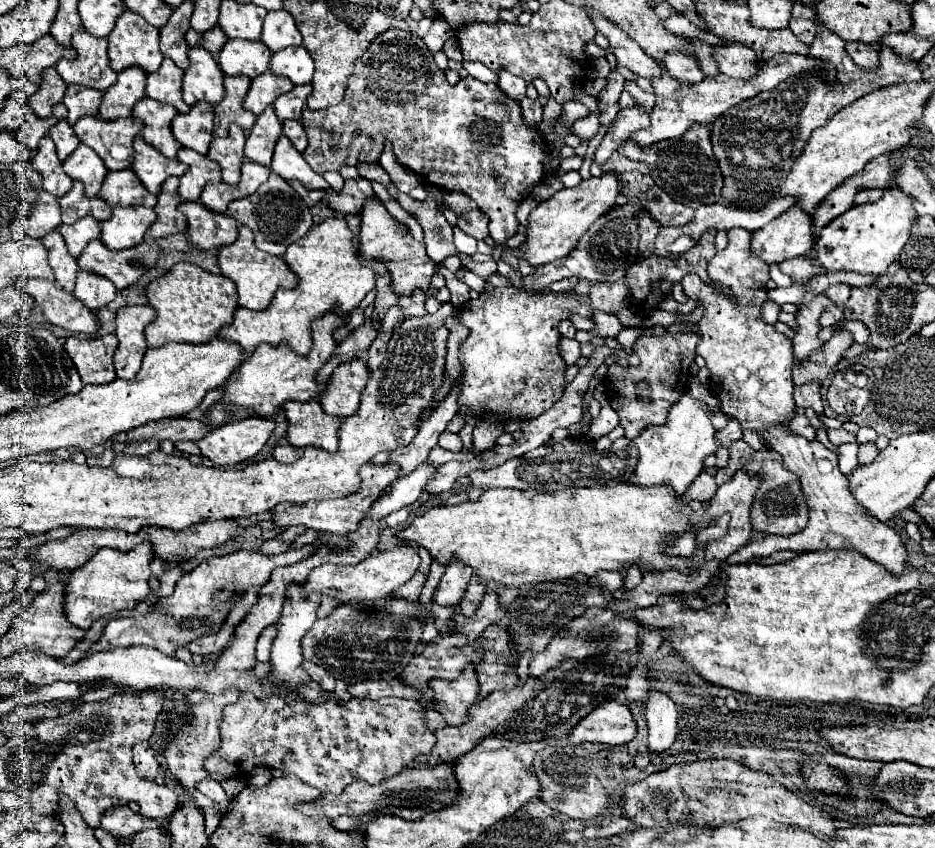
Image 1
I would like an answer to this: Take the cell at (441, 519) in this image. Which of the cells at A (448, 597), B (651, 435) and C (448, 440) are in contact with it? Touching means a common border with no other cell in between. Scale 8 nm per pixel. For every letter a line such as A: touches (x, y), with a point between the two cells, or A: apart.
A: touches (463, 562)
B: touches (657, 485)
C: apart

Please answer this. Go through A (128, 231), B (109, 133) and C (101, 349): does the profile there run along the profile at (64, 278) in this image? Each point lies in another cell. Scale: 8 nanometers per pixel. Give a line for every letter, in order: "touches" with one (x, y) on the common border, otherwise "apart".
A: apart
B: apart
C: apart

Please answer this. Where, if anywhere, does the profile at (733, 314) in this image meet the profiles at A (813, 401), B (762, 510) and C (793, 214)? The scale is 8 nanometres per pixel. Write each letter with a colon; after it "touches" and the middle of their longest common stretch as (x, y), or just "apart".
A: touches (793, 397)
B: touches (802, 493)
C: touches (750, 245)

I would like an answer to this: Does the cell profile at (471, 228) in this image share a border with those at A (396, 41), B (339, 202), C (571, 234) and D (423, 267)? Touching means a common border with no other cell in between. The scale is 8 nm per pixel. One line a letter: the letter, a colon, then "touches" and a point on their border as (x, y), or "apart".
A: touches (487, 218)
B: apart
C: apart
D: apart

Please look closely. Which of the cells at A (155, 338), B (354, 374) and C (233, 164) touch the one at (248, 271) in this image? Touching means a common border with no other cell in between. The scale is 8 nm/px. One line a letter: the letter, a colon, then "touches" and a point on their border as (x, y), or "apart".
A: touches (235, 286)
B: apart
C: apart

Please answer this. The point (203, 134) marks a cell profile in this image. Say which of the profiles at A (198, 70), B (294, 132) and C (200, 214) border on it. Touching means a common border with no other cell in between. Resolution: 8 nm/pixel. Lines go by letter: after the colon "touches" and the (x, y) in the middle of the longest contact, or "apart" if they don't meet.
A: touches (203, 101)
B: apart
C: apart

